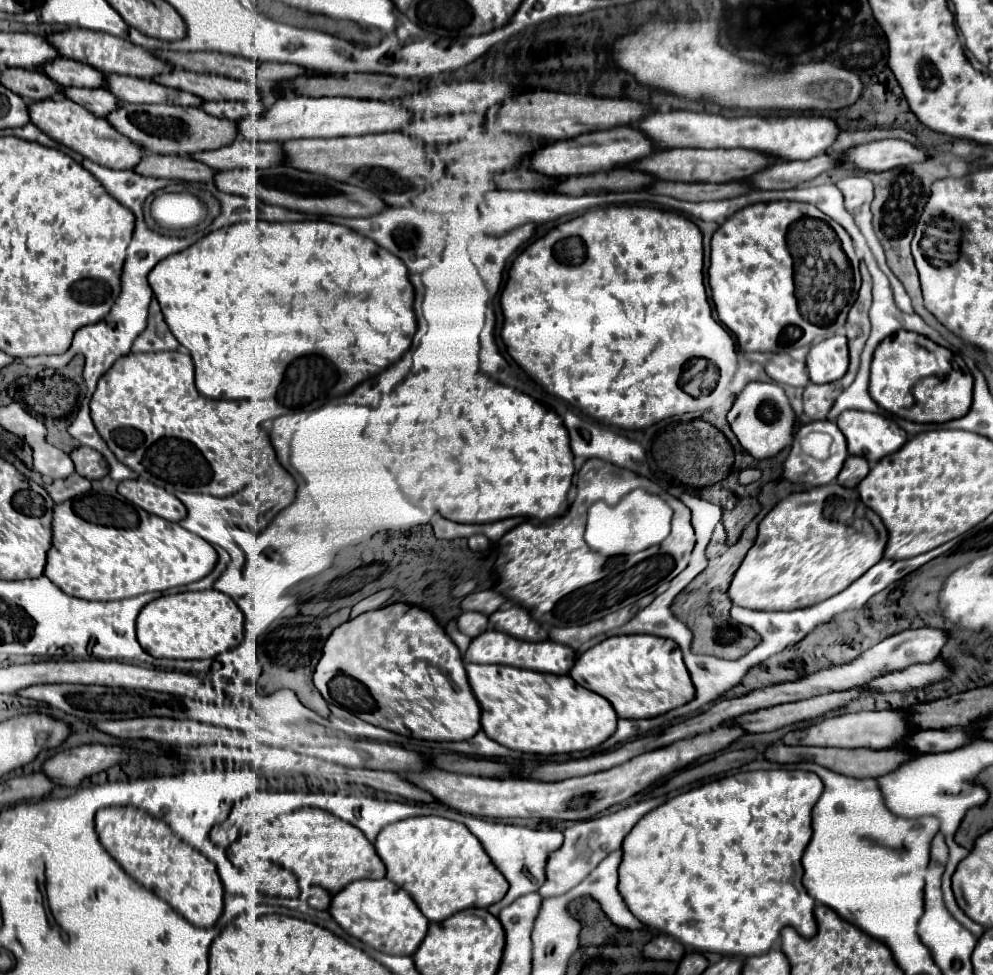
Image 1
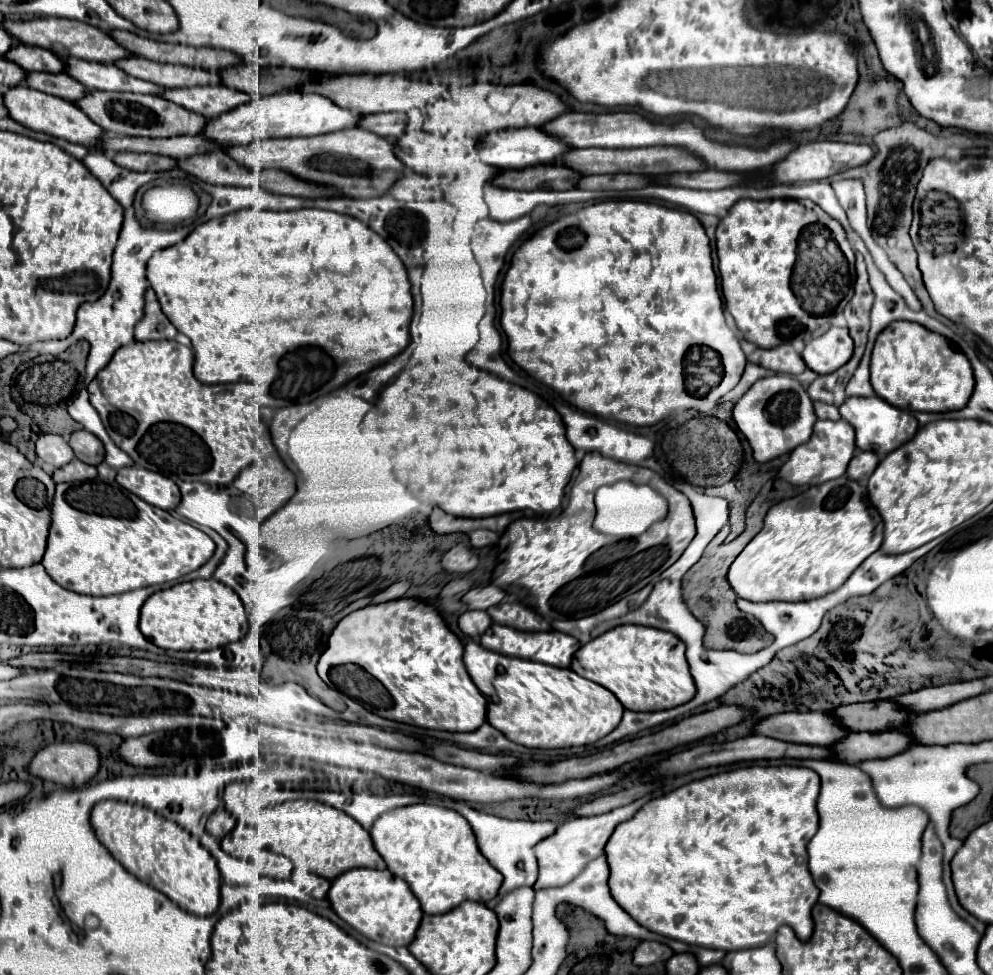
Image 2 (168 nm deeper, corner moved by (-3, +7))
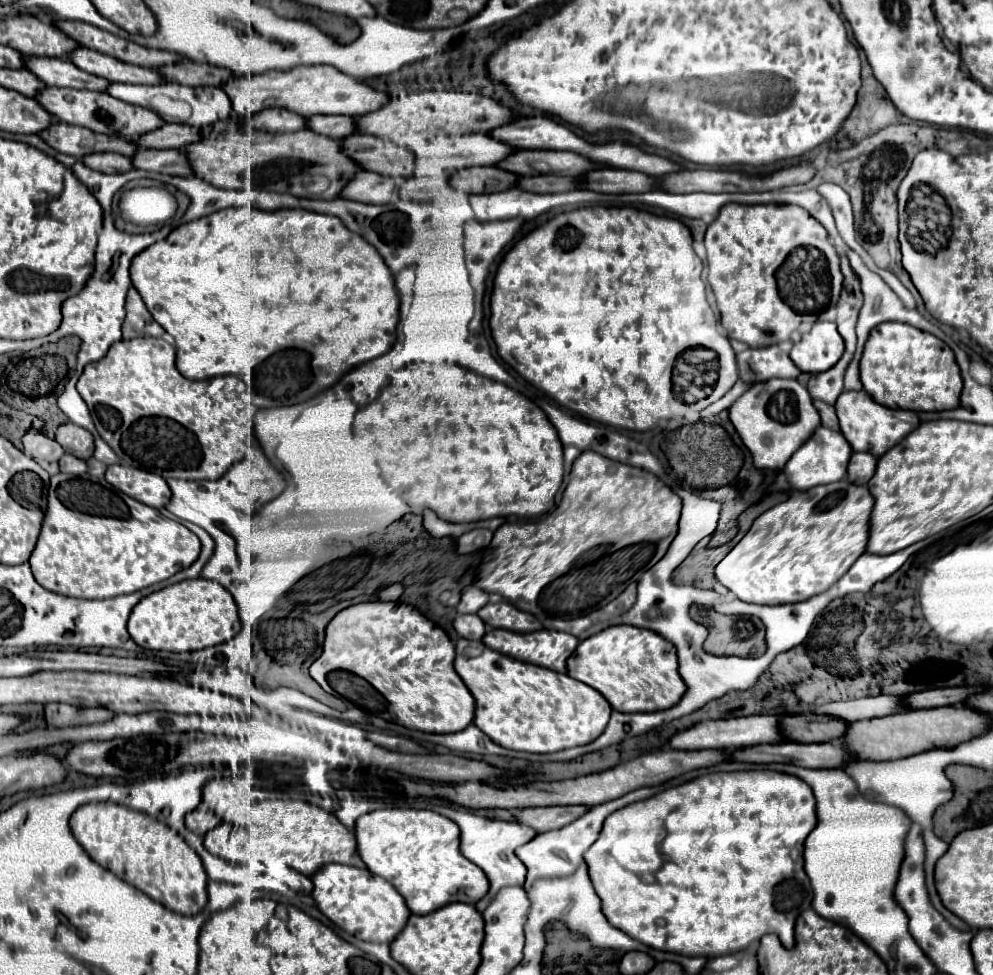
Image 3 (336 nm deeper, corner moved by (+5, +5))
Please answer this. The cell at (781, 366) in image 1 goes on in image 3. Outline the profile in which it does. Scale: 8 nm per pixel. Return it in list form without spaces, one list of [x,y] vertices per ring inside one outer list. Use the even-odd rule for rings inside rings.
[[[778,346],[748,348],[738,356],[740,378],[746,382],[770,380],[770,378],[798,378],[800,370]]]

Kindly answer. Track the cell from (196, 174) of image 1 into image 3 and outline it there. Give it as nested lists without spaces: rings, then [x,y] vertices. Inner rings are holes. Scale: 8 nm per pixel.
[[[114,152],[90,154],[90,156],[82,158],[82,162],[86,162],[86,166],[90,166],[94,170],[102,170],[106,174],[118,174],[118,172],[134,170],[134,164],[130,158],[126,158],[122,154],[114,154]]]

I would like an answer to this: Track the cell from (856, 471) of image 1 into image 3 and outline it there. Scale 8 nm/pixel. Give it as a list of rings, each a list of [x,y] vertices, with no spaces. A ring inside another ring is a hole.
[[[854,452],[848,462],[848,480],[854,484],[866,484],[876,470],[876,458],[866,452]]]

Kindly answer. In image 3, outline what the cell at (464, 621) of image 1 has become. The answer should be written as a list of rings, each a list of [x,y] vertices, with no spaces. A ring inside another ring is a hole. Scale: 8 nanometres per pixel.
[[[476,614],[456,616],[454,618],[454,630],[458,632],[460,638],[466,638],[466,640],[482,640],[482,634],[486,632],[484,622]]]

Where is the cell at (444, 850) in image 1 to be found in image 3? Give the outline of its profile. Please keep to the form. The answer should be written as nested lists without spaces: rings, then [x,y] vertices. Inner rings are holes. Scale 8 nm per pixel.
[[[386,808],[364,814],[356,822],[356,840],[358,854],[366,862],[368,870],[386,878],[406,900],[406,906],[414,914],[434,912],[450,902],[476,904],[488,892],[488,878],[474,866],[470,860],[462,858],[458,850],[458,826],[450,818],[436,814],[432,810],[414,810],[414,808]]]

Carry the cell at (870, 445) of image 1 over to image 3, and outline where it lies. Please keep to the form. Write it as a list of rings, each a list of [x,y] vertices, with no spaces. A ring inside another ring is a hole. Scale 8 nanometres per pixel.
[[[842,392],[838,402],[836,402],[836,414],[840,420],[840,430],[844,438],[850,442],[854,450],[866,450],[880,458],[890,446],[896,446],[914,426],[918,426],[918,416],[912,410],[900,410],[900,408],[886,408],[878,402],[868,392]]]

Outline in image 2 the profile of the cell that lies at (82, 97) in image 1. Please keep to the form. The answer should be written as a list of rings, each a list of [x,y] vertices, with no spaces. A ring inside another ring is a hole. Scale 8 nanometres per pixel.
[[[28,72],[24,84],[28,88],[34,90],[42,90],[46,94],[64,98],[64,100],[78,100],[82,98],[82,94],[86,94],[86,88],[82,84],[78,84],[76,80],[72,80],[70,76],[66,76],[64,72],[58,74],[48,74],[48,72]]]

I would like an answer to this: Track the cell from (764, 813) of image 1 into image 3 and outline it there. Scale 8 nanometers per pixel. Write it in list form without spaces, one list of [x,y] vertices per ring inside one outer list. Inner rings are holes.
[[[746,770],[746,772],[714,772],[698,776],[690,782],[684,782],[680,786],[668,788],[648,800],[630,804],[606,818],[604,828],[598,836],[598,840],[586,850],[584,858],[588,864],[588,874],[594,884],[596,894],[602,900],[602,912],[608,918],[608,922],[620,930],[624,930],[628,936],[636,938],[642,944],[678,952],[684,956],[718,956],[718,954],[730,954],[744,950],[750,942],[760,940],[764,934],[778,934],[786,946],[794,946],[794,918],[812,904],[812,888],[810,880],[804,872],[804,840],[816,826],[816,814],[814,814],[814,794],[812,788],[802,782],[796,776],[774,772],[774,770]]]

